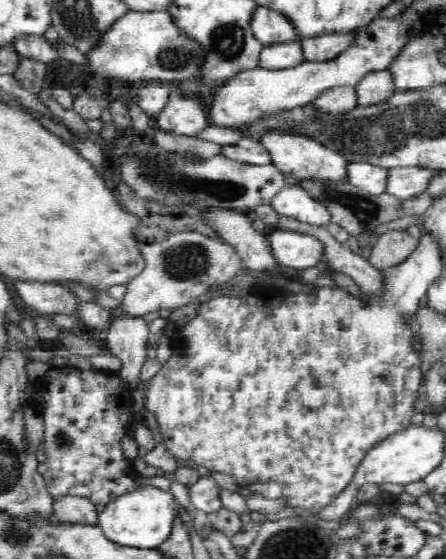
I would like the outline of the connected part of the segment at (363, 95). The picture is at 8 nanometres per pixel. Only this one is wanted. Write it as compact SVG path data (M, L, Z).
M387 70L365 74L355 87L358 106L373 106L397 91L392 73Z

